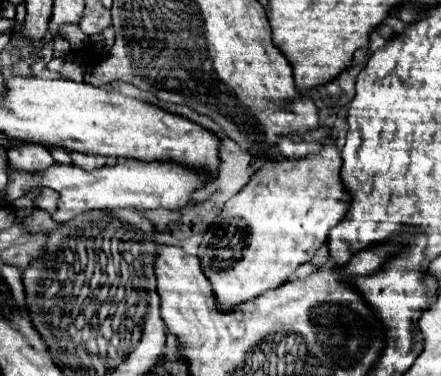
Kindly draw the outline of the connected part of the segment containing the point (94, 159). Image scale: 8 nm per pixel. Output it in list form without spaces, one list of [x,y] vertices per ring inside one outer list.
[[[70,152],[72,162],[84,170],[94,170],[106,164],[104,156],[96,156],[96,154],[82,154],[82,152]]]

